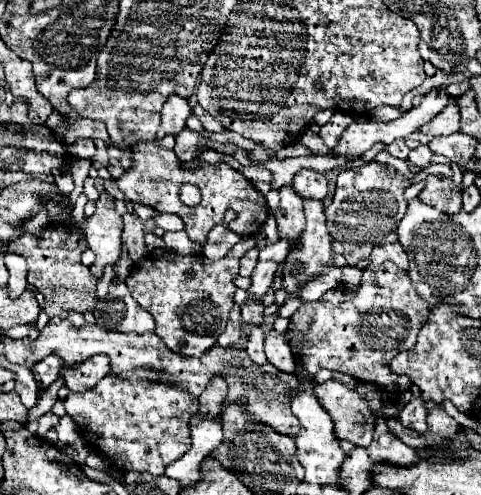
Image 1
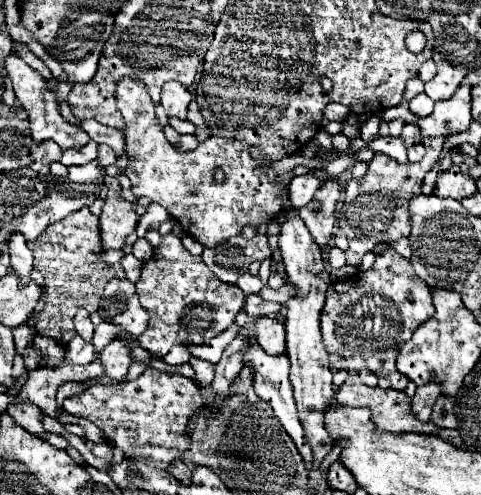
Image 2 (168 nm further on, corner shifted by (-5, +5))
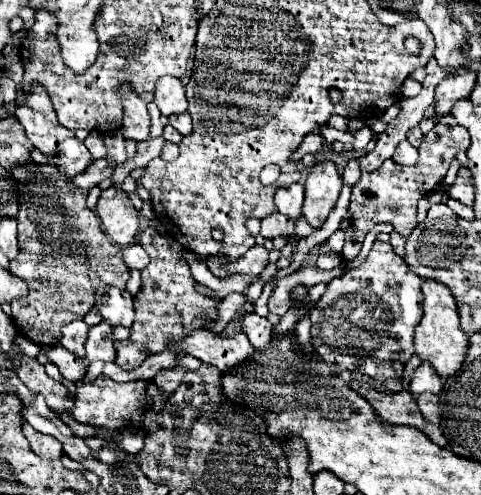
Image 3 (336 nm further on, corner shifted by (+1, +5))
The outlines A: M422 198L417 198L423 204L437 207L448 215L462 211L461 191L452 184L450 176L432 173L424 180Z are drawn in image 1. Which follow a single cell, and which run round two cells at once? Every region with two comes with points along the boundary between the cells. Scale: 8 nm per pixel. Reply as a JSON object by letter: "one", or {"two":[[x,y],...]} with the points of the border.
{"A":"one"}

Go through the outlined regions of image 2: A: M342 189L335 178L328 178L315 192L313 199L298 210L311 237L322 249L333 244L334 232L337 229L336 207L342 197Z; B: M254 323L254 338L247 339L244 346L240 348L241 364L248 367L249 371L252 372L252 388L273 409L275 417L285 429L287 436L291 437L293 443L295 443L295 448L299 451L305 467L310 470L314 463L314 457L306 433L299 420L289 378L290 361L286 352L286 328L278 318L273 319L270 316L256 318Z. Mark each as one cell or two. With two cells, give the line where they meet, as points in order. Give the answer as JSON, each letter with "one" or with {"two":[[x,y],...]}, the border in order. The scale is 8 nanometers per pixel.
{"A":"one","B":{"two":[[253,339],[266,353],[276,355],[285,352]]}}

